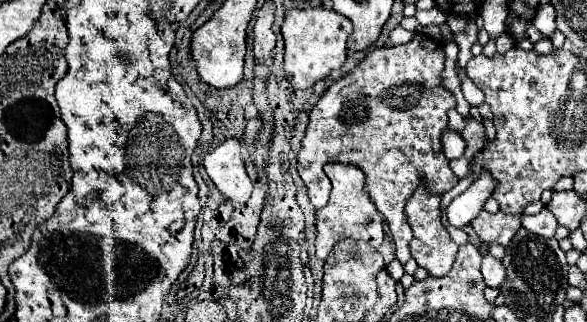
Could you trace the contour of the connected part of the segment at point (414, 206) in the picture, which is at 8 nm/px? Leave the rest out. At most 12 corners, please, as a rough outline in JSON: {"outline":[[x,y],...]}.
{"outline":[[424,187],[408,201],[412,257],[434,277],[458,245],[440,221],[440,197]]}

